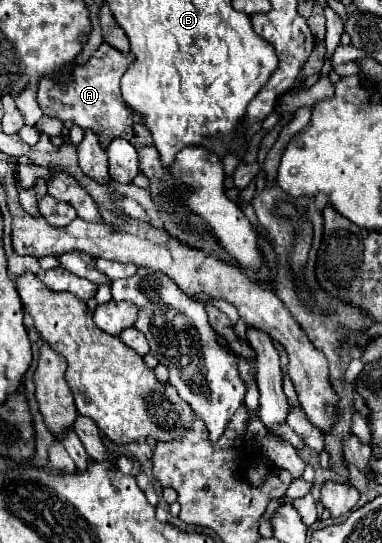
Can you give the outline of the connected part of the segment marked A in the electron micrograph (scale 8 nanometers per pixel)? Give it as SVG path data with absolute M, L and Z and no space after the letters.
M102 43L96 53L84 63L84 65L72 65L72 69L56 81L54 77L42 77L38 85L38 103L44 115L54 119L72 119L74 125L82 129L92 129L100 145L106 149L114 139L132 139L134 137L134 125L140 125L140 115L126 105L122 93L120 93L120 77L124 71L128 71L128 65L132 63L132 53L124 55L110 45Z

